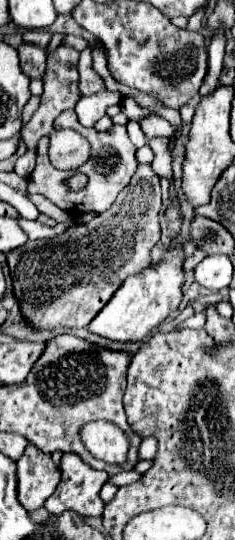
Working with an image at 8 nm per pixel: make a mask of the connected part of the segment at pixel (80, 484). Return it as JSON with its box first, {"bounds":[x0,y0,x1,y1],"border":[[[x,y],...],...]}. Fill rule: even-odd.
{"bounds":[44,454,108,518],"border":[[[64,454],[60,472],[62,480],[56,492],[46,500],[44,508],[54,516],[66,510],[74,510],[82,518],[102,516],[104,502],[98,492],[108,480],[108,474],[90,468],[78,454]]]}

